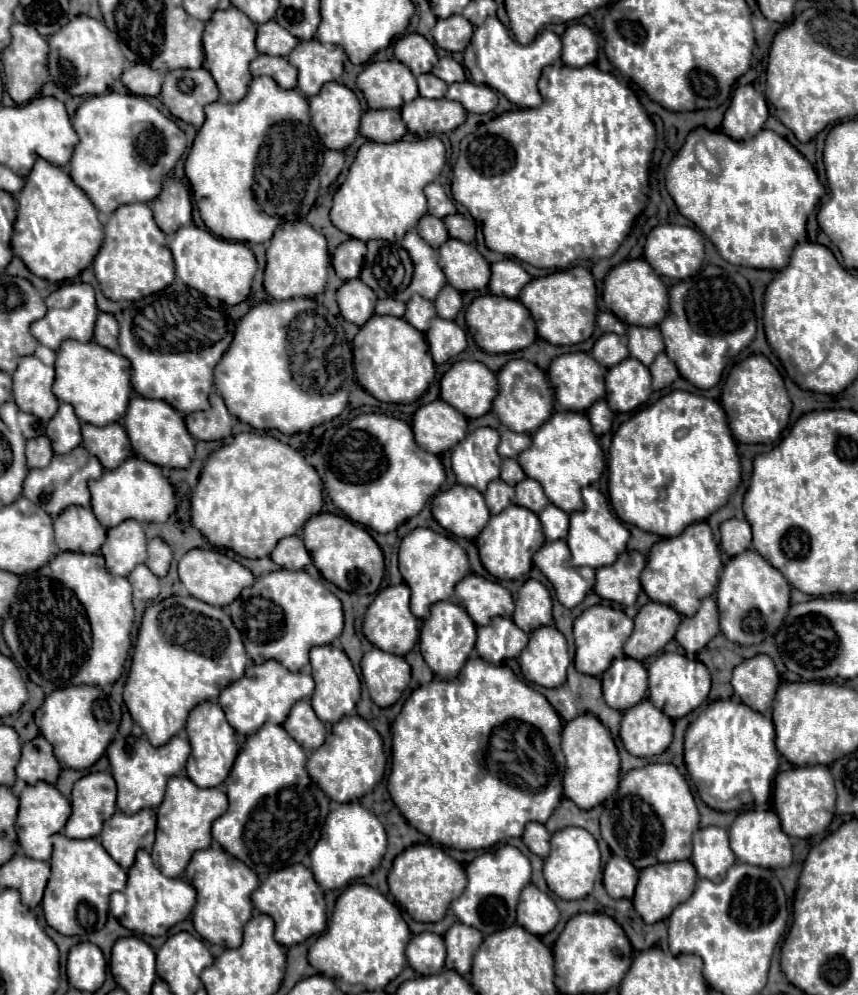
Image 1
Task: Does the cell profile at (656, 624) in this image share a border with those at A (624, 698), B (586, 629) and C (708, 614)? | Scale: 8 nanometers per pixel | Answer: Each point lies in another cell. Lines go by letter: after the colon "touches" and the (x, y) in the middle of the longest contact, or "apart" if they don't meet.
A: touches (634, 658)
B: touches (628, 637)
C: touches (677, 627)

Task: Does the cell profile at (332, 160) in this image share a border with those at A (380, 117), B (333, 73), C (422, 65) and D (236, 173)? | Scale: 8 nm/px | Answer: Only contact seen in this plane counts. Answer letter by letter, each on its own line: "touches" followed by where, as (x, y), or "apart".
A: apart
B: apart
C: apart
D: touches (321, 168)

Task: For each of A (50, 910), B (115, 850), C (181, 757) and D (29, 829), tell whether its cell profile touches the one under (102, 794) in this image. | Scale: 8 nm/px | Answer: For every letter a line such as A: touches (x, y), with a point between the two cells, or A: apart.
A: touches (78, 838)
B: touches (105, 821)
C: touches (115, 788)
D: touches (69, 815)

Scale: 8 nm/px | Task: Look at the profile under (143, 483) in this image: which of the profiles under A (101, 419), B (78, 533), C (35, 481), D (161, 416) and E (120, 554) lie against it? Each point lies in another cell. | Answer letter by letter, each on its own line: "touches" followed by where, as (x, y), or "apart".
A: apart
B: touches (96, 518)
C: touches (89, 489)
D: touches (149, 461)
E: touches (127, 519)

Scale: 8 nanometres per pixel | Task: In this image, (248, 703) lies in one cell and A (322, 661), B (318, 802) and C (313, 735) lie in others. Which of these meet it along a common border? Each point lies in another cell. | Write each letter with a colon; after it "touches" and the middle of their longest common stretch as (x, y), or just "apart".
A: touches (313, 684)
B: touches (269, 722)
C: touches (291, 708)

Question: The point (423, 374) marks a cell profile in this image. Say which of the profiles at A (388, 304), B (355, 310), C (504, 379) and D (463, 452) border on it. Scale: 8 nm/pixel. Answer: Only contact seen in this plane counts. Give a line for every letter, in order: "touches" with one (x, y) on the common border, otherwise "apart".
A: touches (389, 315)
B: touches (367, 321)
C: apart
D: apart

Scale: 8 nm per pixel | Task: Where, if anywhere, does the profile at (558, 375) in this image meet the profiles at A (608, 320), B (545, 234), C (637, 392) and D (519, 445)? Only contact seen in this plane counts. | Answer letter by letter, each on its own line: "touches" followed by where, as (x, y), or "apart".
A: apart
B: apart
C: touches (605, 383)
D: apart

